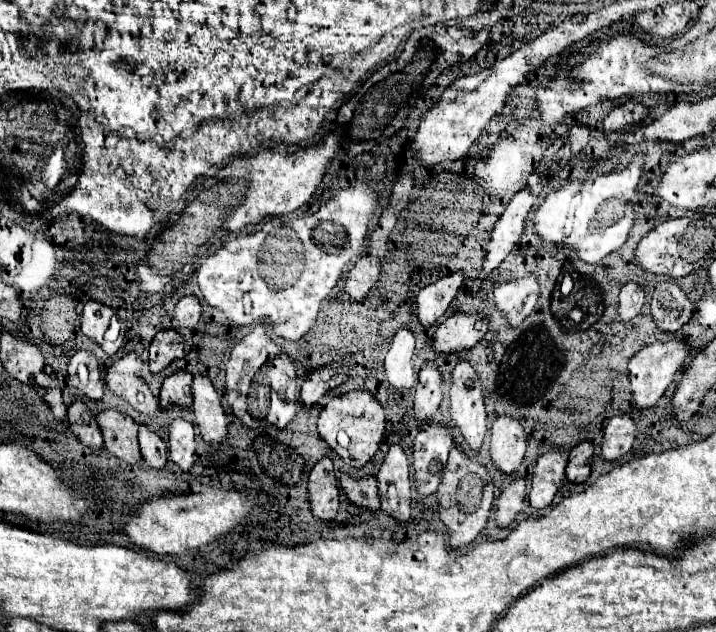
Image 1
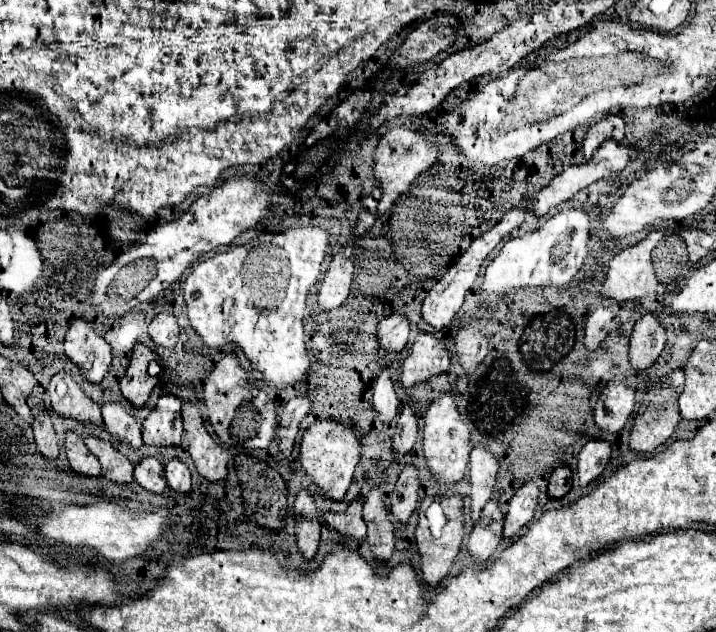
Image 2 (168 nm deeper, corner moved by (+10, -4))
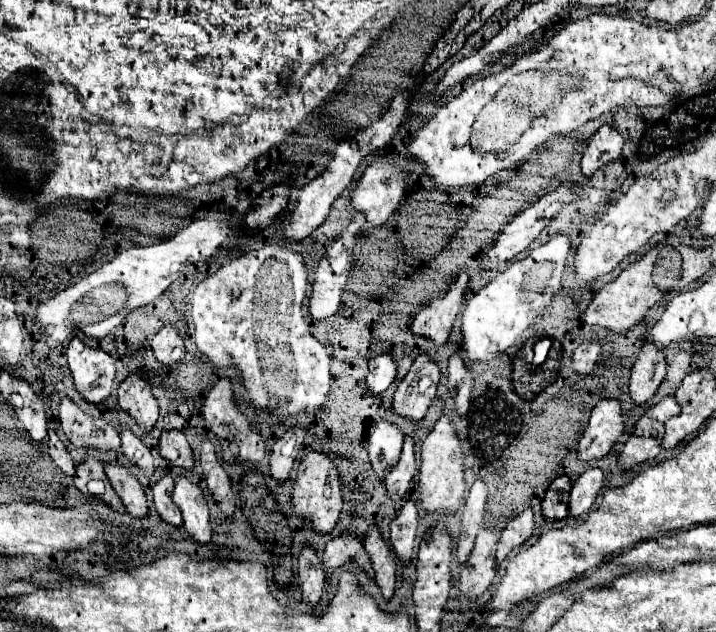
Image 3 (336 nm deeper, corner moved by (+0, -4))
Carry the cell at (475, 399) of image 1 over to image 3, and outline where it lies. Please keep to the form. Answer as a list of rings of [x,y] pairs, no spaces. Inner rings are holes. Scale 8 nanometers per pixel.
[[[442,415],[434,429],[422,443],[422,465],[420,465],[420,481],[418,481],[418,501],[428,513],[452,513],[464,503],[466,495],[466,479],[464,479],[464,455],[460,437],[448,415]]]

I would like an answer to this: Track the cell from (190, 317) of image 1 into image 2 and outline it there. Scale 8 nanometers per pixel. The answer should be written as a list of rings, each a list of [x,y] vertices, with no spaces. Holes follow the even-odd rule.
[[[170,313],[156,315],[154,321],[148,325],[148,335],[158,347],[174,347],[180,335],[176,317]]]

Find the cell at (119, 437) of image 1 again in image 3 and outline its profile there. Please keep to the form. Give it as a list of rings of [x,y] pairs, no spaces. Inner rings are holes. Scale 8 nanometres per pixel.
[[[104,463],[104,471],[128,513],[134,517],[144,517],[148,513],[148,503],[144,487],[140,485],[138,477],[128,467],[118,463]]]

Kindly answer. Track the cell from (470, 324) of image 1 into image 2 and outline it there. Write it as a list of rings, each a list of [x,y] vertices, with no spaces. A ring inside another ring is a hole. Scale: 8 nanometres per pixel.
[[[420,333],[412,345],[410,355],[404,359],[400,385],[404,391],[414,385],[426,383],[430,377],[444,373],[450,367],[450,353],[444,351],[442,341],[430,333]]]

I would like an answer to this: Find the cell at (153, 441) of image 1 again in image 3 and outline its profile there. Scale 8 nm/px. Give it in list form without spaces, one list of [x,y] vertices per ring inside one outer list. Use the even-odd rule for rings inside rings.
[[[164,473],[164,477],[160,477],[152,487],[154,507],[166,523],[182,525],[182,513],[178,511],[178,507],[172,501],[172,491],[174,491],[174,477],[170,473]]]

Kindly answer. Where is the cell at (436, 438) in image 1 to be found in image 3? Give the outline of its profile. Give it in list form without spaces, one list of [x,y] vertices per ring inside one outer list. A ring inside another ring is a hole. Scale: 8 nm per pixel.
[[[404,501],[402,509],[396,513],[394,521],[390,523],[390,543],[396,555],[408,563],[414,555],[414,541],[416,541],[416,527],[418,527],[418,509],[416,501]]]

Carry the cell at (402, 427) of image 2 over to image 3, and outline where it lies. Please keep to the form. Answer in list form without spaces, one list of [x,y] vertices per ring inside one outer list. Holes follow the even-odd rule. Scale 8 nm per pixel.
[[[406,435],[404,441],[404,451],[402,457],[398,461],[398,465],[386,475],[386,487],[388,487],[388,495],[394,499],[396,509],[402,507],[402,497],[410,491],[412,487],[412,479],[416,475],[416,457],[414,457],[414,439],[410,435]]]

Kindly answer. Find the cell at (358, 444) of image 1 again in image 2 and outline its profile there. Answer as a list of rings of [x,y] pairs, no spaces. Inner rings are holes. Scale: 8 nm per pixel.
[[[318,421],[310,429],[306,429],[300,441],[300,463],[304,473],[318,487],[322,497],[330,501],[342,501],[342,497],[350,487],[352,473],[358,465],[360,451],[362,451],[362,443],[356,437],[354,429],[338,425],[336,421]]]

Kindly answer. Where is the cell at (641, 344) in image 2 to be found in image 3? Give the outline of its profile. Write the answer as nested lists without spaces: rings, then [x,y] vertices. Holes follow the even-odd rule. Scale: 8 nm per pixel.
[[[644,341],[644,345],[640,347],[640,355],[632,365],[632,375],[630,375],[632,401],[646,403],[660,387],[664,375],[666,375],[664,351],[660,347],[654,347],[654,343]]]

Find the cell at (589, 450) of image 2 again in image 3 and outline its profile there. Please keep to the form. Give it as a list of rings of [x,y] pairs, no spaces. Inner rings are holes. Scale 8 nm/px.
[[[600,467],[586,469],[570,491],[570,515],[578,517],[578,515],[584,515],[586,511],[590,511],[602,485],[604,485],[602,469]]]

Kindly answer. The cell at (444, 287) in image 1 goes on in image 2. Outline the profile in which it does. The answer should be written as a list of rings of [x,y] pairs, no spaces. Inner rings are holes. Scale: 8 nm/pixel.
[[[390,315],[386,321],[378,323],[376,341],[380,353],[398,355],[408,341],[408,321],[404,315]]]

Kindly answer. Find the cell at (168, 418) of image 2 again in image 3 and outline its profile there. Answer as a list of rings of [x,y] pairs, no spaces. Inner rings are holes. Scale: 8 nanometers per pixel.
[[[176,429],[162,431],[158,449],[160,449],[160,455],[164,459],[168,459],[172,465],[184,467],[184,469],[192,469],[192,465],[194,465],[192,447],[188,445],[186,435],[182,431],[176,431]]]

